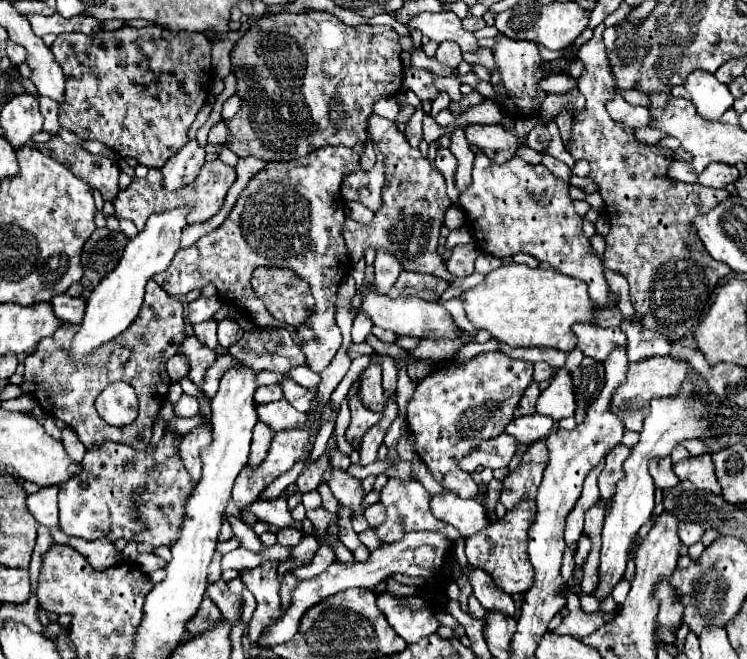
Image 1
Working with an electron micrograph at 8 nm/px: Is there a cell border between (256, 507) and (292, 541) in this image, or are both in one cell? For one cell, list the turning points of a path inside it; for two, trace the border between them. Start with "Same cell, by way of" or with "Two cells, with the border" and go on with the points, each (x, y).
Two cells, with the border (278, 529), (288, 528), (289, 526), (291, 526), (292, 528), (301, 529)

